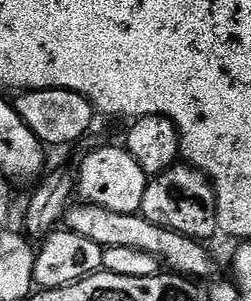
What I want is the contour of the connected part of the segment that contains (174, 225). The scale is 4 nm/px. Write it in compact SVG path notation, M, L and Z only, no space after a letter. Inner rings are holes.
M176 163L148 180L141 215L149 223L192 237L200 243L206 242L206 237L216 236L219 228L215 189L211 180L186 163Z

